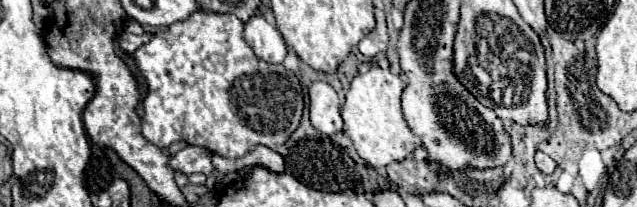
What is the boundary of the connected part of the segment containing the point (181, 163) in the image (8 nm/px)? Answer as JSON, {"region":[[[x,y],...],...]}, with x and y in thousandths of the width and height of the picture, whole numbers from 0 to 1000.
{"region":[[[292,700],[286,729],[264,758],[264,807],[270,826],[286,826],[289,845],[320,836],[327,855],[336,826],[336,807],[330,787],[330,758],[333,758],[333,739],[327,720],[320,720],[320,710]]]}

